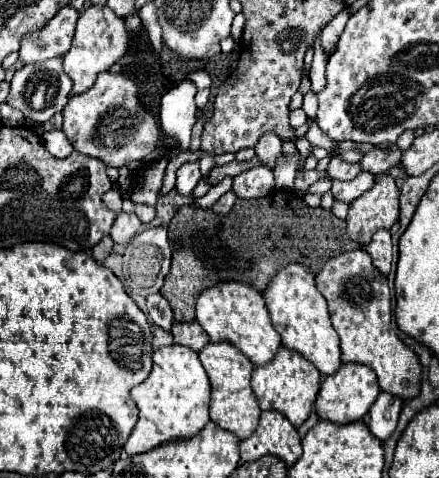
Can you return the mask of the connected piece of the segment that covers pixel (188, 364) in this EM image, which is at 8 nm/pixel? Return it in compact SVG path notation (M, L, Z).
M168 345L158 349L154 355L154 367L146 381L136 385L130 395L140 409L140 419L126 441L124 451L128 455L146 453L162 443L176 439L192 439L198 435L204 425L210 421L208 403L210 403L210 381L200 365L198 353L190 347Z

